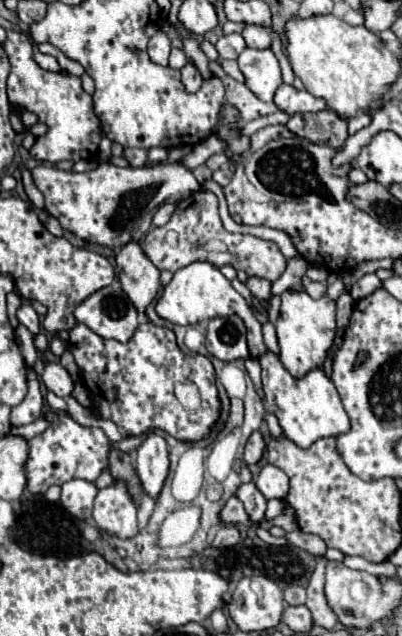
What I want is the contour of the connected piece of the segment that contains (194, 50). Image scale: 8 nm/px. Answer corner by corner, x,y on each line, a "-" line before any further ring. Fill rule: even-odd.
183,39
183,51
187,55
187,59
201,71
201,75
207,79
211,77
211,71
209,71
209,61
205,57
205,53
201,51
201,43
197,39

